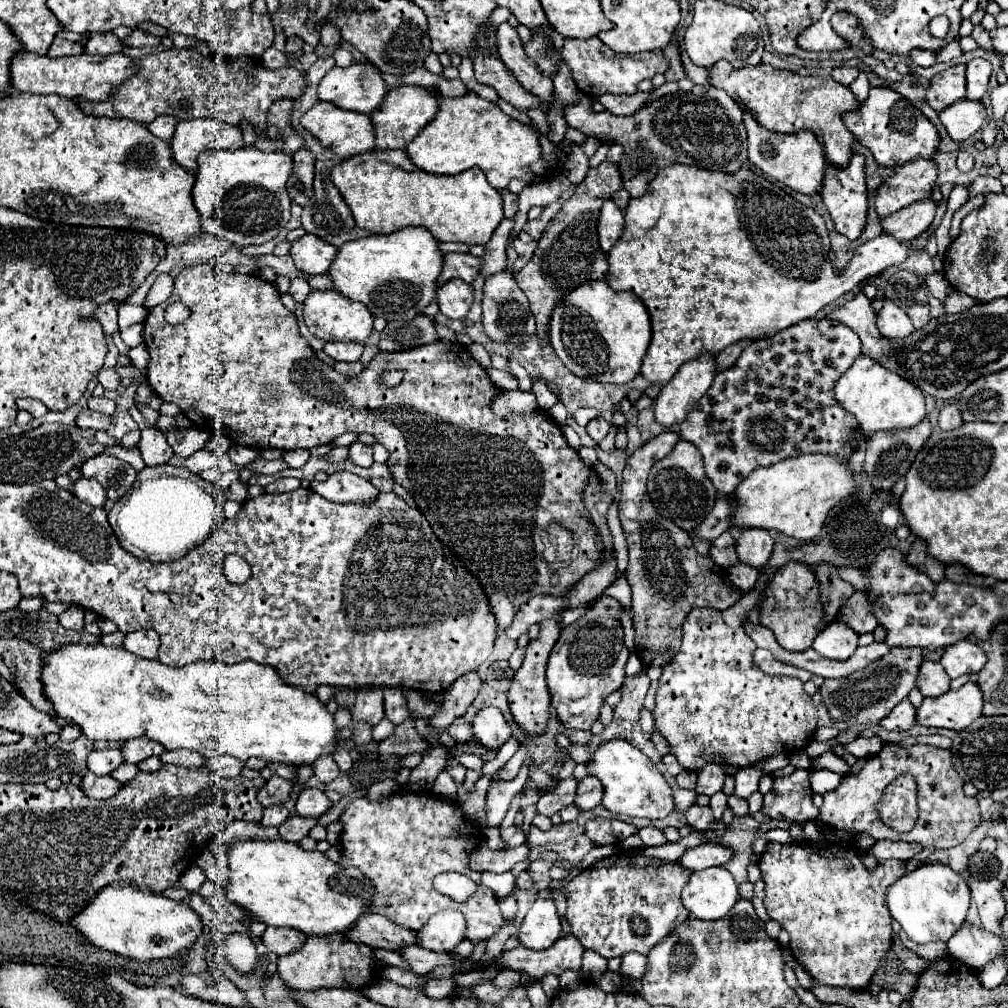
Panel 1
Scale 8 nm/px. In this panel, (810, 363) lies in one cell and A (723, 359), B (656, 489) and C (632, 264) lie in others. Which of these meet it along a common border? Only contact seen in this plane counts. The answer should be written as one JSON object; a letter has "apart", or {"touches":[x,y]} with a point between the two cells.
{"A":{"touches":[736,359]},"B":{"touches":[702,464]},"C":{"touches":[785,328]}}

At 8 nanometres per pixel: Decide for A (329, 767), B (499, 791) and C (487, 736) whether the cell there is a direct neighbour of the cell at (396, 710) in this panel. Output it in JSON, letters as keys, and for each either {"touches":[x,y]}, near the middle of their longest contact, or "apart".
{"A":"apart","B":"apart","C":"apart"}

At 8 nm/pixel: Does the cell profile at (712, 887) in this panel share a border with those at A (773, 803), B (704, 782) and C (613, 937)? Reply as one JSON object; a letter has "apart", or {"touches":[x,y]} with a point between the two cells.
{"A":"apart","B":"apart","C":{"touches":[681,896]}}

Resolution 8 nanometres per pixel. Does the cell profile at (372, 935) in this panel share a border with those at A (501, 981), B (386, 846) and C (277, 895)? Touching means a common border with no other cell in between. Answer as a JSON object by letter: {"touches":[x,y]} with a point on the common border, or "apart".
{"A":"apart","B":{"touches":[393,921]},"C":{"touches":[356,923]}}

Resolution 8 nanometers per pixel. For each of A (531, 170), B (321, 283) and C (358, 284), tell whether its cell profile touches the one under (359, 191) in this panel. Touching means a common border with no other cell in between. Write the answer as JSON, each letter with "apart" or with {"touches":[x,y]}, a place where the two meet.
{"A":{"touches":[452,174]},"B":"apart","C":{"touches":[411,225]}}

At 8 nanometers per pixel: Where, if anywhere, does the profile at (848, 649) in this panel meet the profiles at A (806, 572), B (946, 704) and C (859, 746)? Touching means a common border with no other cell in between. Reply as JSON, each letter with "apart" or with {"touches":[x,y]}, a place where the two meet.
{"A":{"touches":[817,635]},"B":"apart","C":"apart"}

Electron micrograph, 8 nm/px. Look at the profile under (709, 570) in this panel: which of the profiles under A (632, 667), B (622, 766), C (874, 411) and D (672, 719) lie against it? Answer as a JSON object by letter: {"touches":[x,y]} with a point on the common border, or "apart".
{"A":{"touches":[640,659]},"B":"apart","C":"apart","D":{"touches":[688,615]}}

